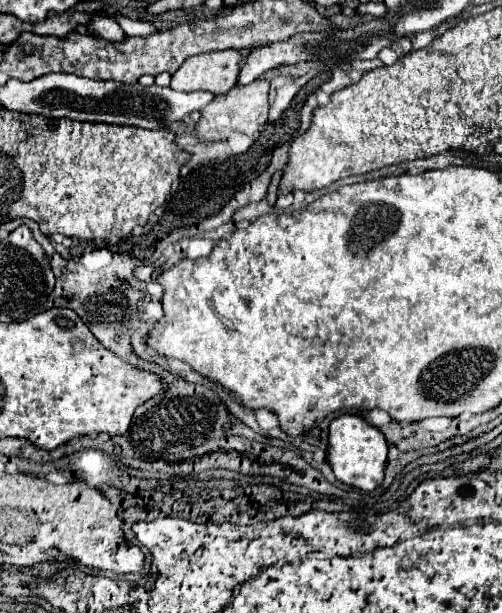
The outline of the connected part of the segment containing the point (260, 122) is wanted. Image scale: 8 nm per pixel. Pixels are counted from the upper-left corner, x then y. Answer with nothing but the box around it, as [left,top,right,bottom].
[197,80,269,140]

